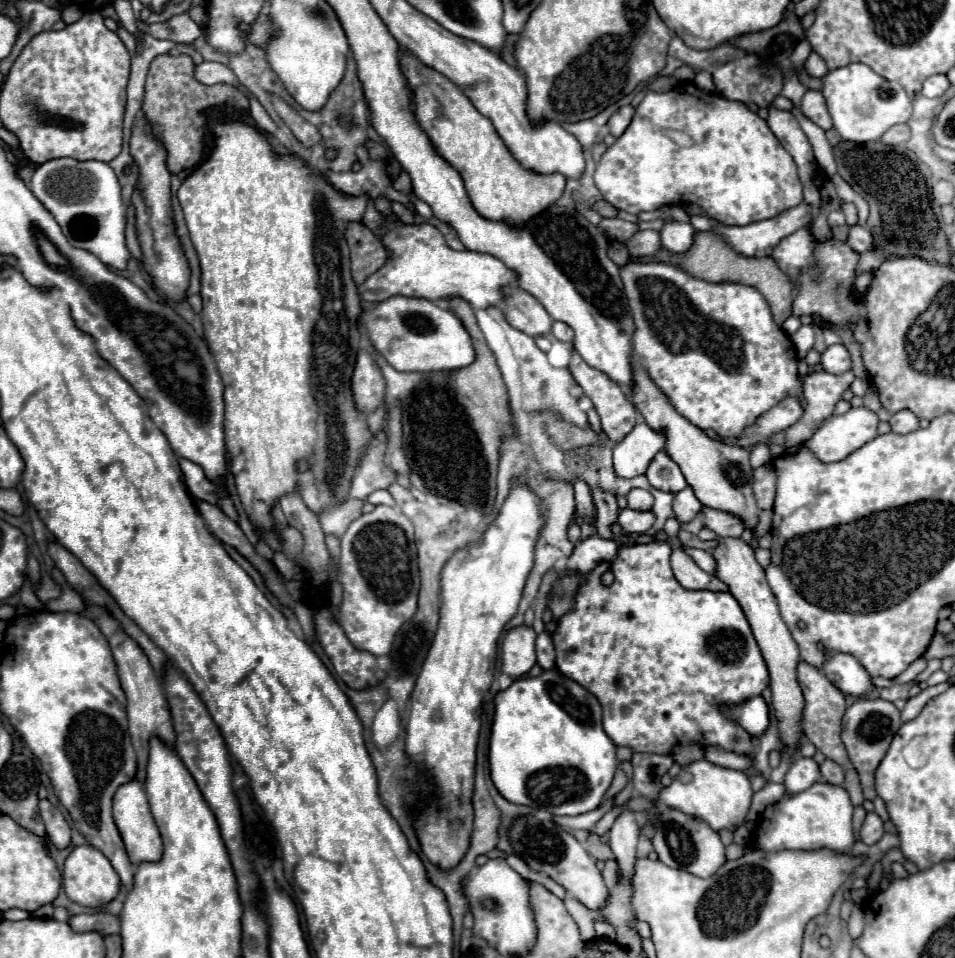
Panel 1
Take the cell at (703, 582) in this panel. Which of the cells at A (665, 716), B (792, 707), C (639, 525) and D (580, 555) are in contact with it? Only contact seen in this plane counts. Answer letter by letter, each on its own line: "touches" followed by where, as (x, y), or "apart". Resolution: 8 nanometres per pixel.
A: touches (684, 587)
B: touches (722, 581)
C: apart
D: apart

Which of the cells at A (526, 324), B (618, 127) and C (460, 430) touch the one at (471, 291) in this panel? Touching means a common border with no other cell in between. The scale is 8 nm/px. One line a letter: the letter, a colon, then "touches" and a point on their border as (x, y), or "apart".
A: touches (502, 294)
B: apart
C: touches (463, 299)

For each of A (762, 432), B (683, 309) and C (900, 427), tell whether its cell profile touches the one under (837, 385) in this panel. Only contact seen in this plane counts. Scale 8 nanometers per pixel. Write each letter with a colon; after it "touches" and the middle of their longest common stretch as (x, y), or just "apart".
A: touches (796, 421)
B: touches (802, 386)
C: apart

